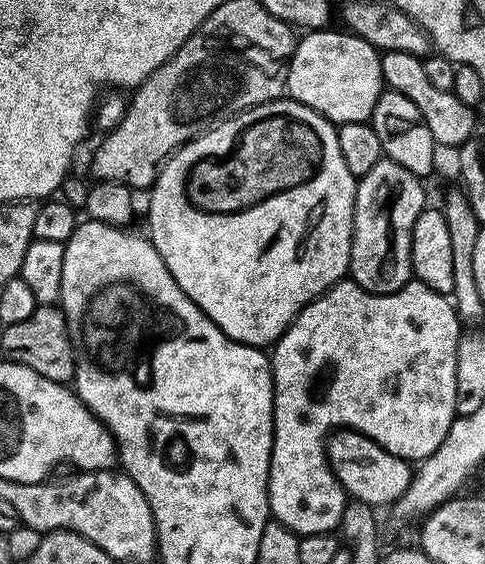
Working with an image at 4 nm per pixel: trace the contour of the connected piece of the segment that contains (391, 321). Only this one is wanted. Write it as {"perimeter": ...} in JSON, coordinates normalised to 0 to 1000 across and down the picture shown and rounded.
{"perimeter":[[[703,496],[691,507],[680,509],[670,521],[656,523],[635,543],[625,543],[619,555],[594,578],[592,589],[573,601],[559,615],[557,640],[561,644],[561,814],[557,816],[557,830],[553,832],[553,901],[559,917],[567,924],[581,927],[590,936],[598,936],[610,949],[625,950],[629,947],[682,947],[695,938],[709,913],[709,904],[718,897],[720,885],[709,874],[705,858],[693,849],[693,839],[685,835],[685,824],[676,821],[676,801],[672,785],[676,771],[687,768],[695,759],[724,759],[734,762],[740,770],[751,770],[759,777],[773,777],[775,784],[788,794],[796,794],[796,801],[804,801],[812,809],[833,814],[843,823],[864,823],[874,814],[885,812],[891,803],[903,794],[903,787],[911,787],[911,780],[920,780],[920,766],[928,766],[932,748],[942,741],[940,716],[938,716],[938,667],[942,665],[942,640],[948,594],[953,590],[953,573],[946,557],[940,553],[940,544],[918,523],[895,518],[878,504],[856,496],[843,496],[827,514],[814,514],[810,521],[767,521],[759,514],[751,514],[736,500],[724,496]]]}

